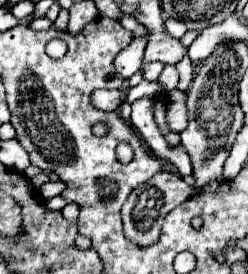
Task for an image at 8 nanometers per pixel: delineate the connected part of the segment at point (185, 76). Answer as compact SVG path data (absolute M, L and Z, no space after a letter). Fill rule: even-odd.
M185 55L185 57L181 59L181 63L177 63L175 67L177 67L177 71L181 73L181 81L179 81L177 89L187 91L187 89L191 87L191 81L193 81L193 63L191 63L191 59Z

